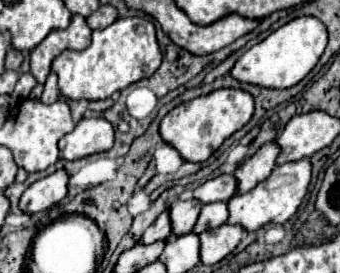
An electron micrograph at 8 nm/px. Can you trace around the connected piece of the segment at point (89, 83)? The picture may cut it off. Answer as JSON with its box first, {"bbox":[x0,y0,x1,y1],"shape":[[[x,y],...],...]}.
{"bbox":[52,17,162,101],"shape":[[[124,17],[106,29],[92,33],[92,43],[84,51],[64,51],[52,61],[52,71],[58,75],[58,89],[66,99],[104,101],[116,91],[150,77],[162,63],[162,53],[156,41],[156,29],[140,17]]]}

